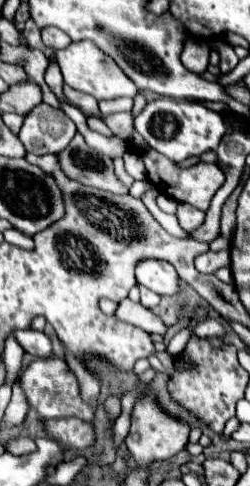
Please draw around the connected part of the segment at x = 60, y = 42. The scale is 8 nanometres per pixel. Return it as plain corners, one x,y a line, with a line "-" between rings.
54,27
42,29
42,41
44,41
46,47
50,47
50,49
54,49
54,51
64,49
64,47
68,47
68,45
72,43
72,39
70,39
64,31
54,29

